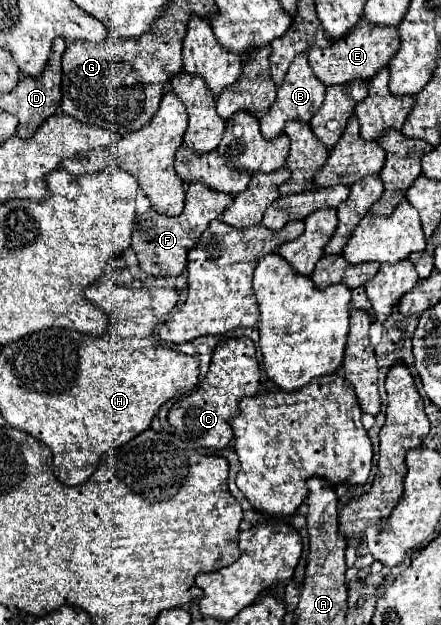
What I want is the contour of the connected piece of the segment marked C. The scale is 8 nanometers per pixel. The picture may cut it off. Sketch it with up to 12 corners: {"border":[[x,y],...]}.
{"border":[[225,338],[169,424],[203,448],[233,440],[229,418],[259,388],[251,338]]}

